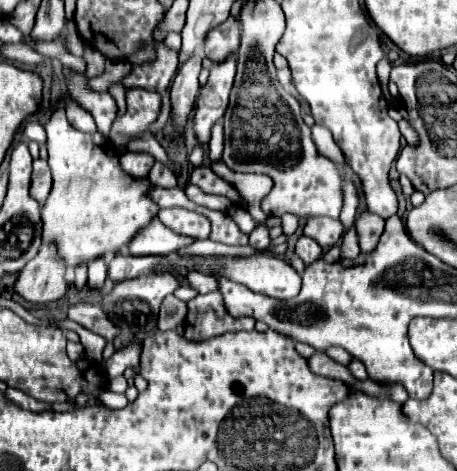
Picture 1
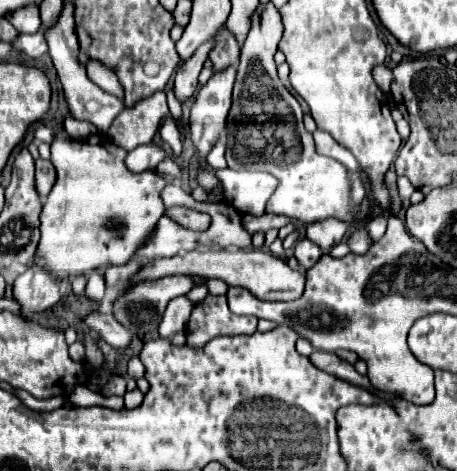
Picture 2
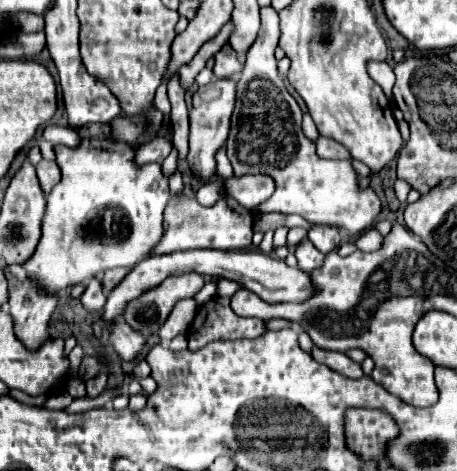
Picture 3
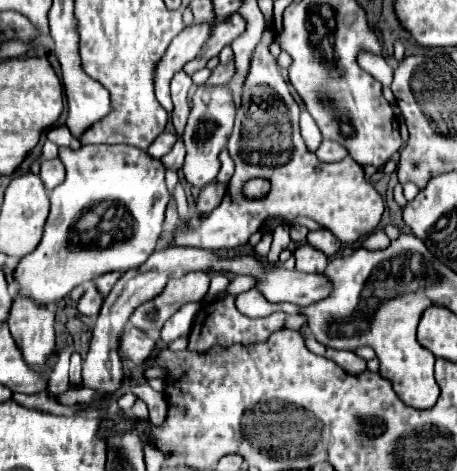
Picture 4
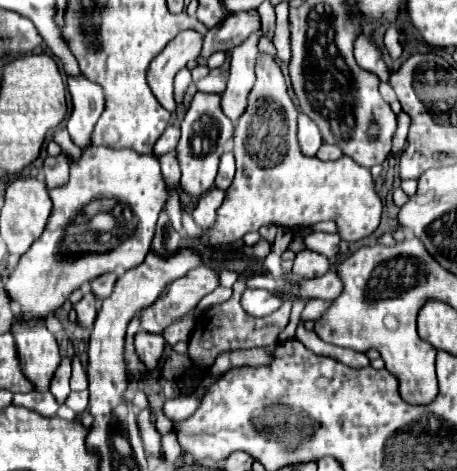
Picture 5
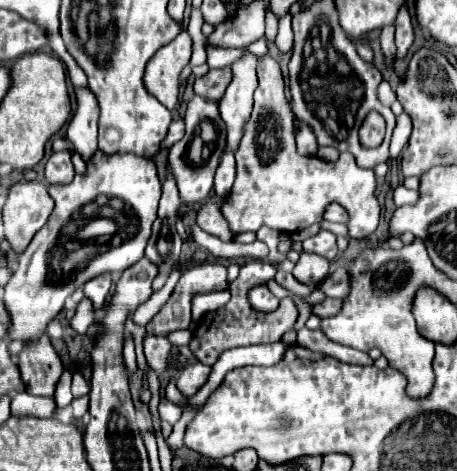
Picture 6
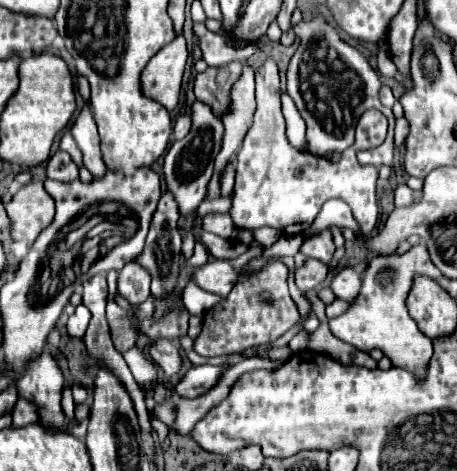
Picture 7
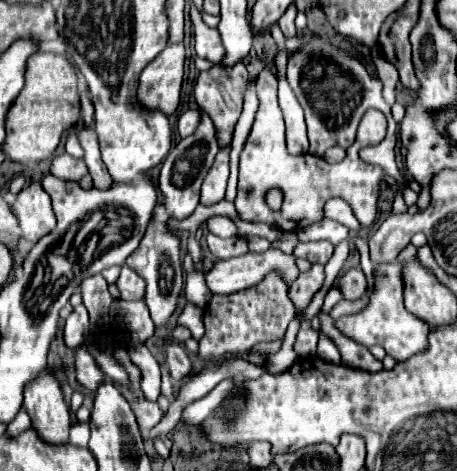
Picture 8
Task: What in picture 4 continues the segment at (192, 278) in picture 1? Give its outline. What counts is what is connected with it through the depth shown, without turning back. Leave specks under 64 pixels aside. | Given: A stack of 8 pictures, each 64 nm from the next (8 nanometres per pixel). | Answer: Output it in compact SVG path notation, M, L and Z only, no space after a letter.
M235 276L228 288L226 289L226 294L231 296L237 296L239 293L247 291L249 289L256 287L256 280L251 276Z

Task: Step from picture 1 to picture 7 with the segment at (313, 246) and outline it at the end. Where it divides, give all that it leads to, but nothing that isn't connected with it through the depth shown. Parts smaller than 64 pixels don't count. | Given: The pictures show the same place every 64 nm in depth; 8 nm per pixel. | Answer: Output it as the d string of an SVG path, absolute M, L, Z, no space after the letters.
M306 258L304 266L294 270L294 282L300 288L300 292L306 292L306 290L316 288L318 282L322 282L326 278L326 274L328 274L328 266L324 262Z

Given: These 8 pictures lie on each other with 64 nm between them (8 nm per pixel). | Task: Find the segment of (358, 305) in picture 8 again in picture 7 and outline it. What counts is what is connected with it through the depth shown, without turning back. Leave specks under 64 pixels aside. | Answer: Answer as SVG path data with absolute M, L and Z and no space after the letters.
M336 298L332 304L326 304L326 316L328 316L328 318L336 318L336 316L340 316L342 312L346 312L346 308L348 308L348 302Z

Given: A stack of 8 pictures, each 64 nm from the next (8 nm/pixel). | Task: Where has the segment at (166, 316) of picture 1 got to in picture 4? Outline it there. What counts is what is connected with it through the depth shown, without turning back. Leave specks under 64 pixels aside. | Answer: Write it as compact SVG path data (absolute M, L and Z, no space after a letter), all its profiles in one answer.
M196 302L196 304L184 304L184 308L180 308L180 310L168 320L168 324L164 324L164 328L162 328L162 332L160 332L160 338L162 338L166 344L170 344L172 340L176 340L176 338L180 338L180 336L188 336L190 328L192 328L192 320L194 320L198 308L200 308L200 302Z

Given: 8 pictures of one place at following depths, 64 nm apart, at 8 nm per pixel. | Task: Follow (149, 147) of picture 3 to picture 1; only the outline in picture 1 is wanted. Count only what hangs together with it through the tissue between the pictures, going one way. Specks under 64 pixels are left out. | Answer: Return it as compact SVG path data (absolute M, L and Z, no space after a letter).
M128 152L128 154L120 156L120 164L122 164L124 172L128 172L130 176L146 178L154 164L154 158L146 152Z

